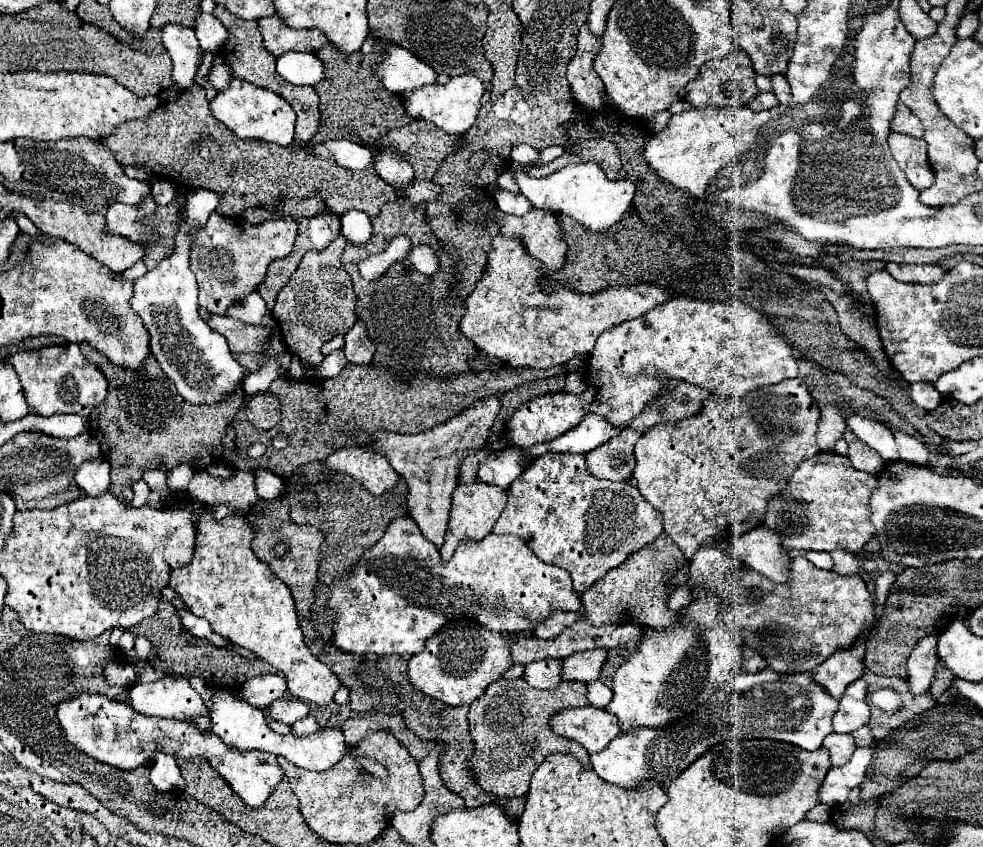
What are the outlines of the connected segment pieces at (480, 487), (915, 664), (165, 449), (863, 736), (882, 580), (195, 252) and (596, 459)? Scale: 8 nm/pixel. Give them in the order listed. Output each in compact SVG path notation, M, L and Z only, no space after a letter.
M474 483L474 485L458 485L456 491L452 493L452 511L450 511L450 525L446 531L446 543L440 549L440 555L444 561L450 561L460 539L462 537L472 537L472 539L482 539L488 535L498 521L500 513L506 507L506 491L498 489L496 485L486 485L486 483Z
M924 637L918 641L914 647L912 655L908 657L908 683L910 683L910 693L922 695L930 689L930 683L934 679L938 655L936 655L936 637Z
M104 355L102 361L102 373L108 379L108 397L90 413L88 423L90 435L94 435L102 447L102 459L112 467L110 493L114 497L124 499L124 489L142 479L146 471L174 469L182 463L202 471L222 457L226 425L234 419L244 399L236 399L234 395L218 405L190 405L178 395L168 377L160 381L164 387L158 391L158 375L164 375L160 367L156 367L158 371L152 371L152 375L138 375L138 369L118 367Z
M864 725L862 729L856 729L852 735L854 735L858 747L872 747L874 745L874 735L872 735L872 729L868 725Z
M886 571L876 579L876 619L882 615L882 605L884 605L884 599L886 599L890 585L894 583L894 577L896 577L896 573Z
M214 211L206 225L194 233L194 249L190 249L190 267L200 287L198 305L208 313L224 315L228 305L240 301L246 293L254 291L262 283L266 267L274 259L286 257L292 251L294 237L296 221L290 217L250 225L242 217L226 217Z
M624 429L616 439L586 453L588 469L598 479L626 481L634 469L634 443L640 437L634 429Z

